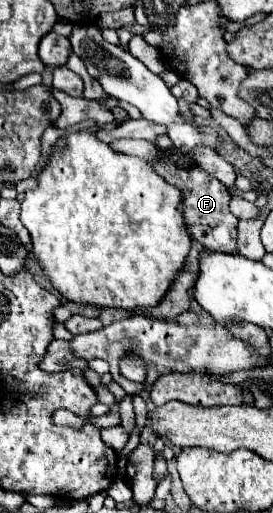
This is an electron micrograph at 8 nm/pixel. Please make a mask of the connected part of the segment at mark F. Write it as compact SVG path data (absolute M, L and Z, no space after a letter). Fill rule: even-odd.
M166 157L152 163L152 167L166 183L172 183L174 187L180 189L180 193L182 193L182 215L184 215L184 223L188 227L188 233L210 251L238 253L236 251L238 219L230 213L230 207L228 207L230 191L214 175L210 175L208 171L204 171L198 165L178 167L174 161L164 161L164 159Z

